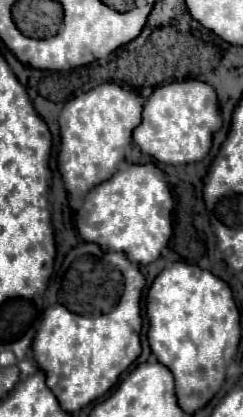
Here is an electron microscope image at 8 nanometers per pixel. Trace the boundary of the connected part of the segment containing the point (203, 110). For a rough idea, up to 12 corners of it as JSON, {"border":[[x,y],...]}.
{"border":[[160,86],[134,142],[162,164],[202,160],[222,128],[216,90]]}

